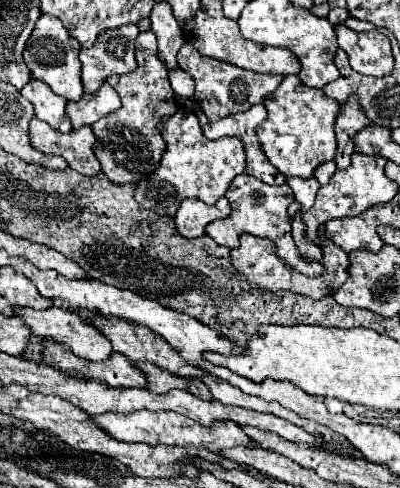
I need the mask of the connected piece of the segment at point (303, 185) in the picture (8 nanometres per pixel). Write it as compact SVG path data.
M293 177L293 179L287 179L287 185L293 189L295 199L301 205L301 211L305 211L305 209L309 209L313 205L313 199L315 199L319 187L321 187L313 177L311 179Z

